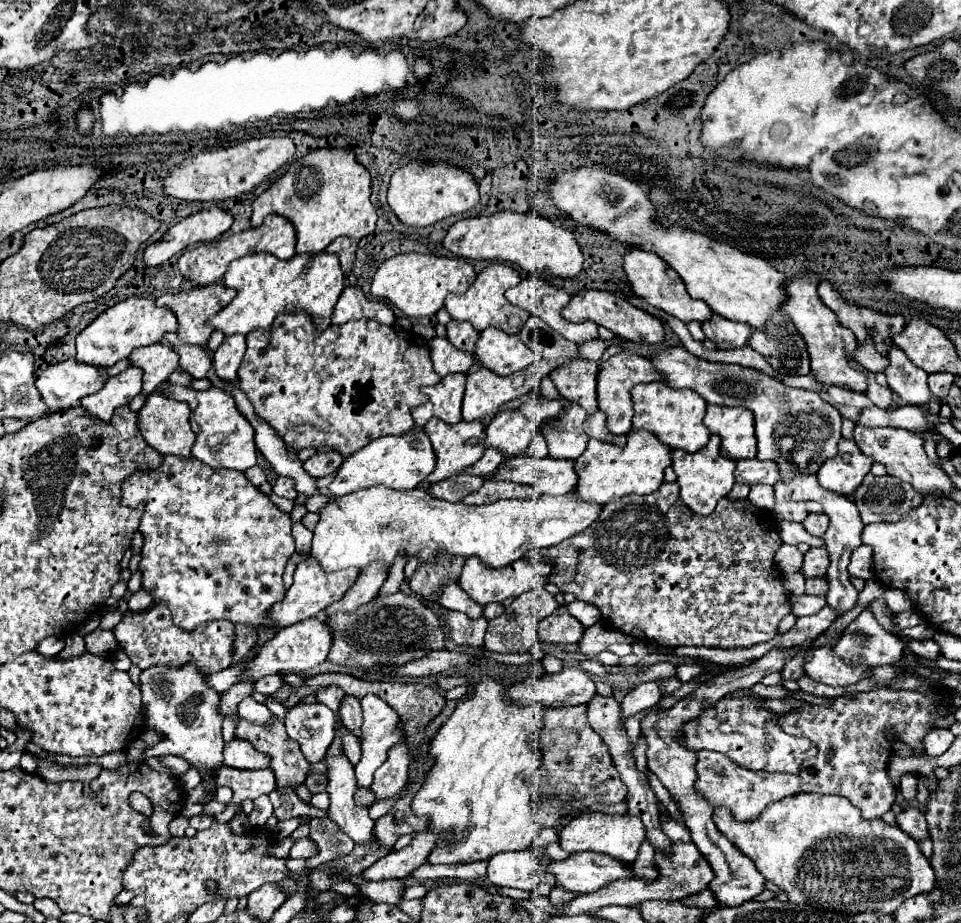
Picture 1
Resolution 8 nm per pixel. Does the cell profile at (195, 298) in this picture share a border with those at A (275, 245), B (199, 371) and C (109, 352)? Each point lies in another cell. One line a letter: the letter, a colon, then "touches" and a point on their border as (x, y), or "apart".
A: touches (207, 285)
B: touches (189, 344)
C: touches (171, 312)

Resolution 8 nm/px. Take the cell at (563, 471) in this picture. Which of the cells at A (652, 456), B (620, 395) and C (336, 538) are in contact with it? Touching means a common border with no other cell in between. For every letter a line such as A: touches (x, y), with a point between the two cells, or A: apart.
A: touches (575, 474)
B: apart
C: touches (555, 495)

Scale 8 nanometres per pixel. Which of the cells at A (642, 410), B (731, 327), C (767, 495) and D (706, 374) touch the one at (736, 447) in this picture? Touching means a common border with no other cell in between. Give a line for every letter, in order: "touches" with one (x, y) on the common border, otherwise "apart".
A: touches (703, 421)
B: apart
C: apart
D: touches (752, 417)

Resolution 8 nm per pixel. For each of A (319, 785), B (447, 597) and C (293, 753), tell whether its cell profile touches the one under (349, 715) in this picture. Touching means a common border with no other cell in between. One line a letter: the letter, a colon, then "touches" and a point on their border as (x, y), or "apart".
A: apart
B: apart
C: apart

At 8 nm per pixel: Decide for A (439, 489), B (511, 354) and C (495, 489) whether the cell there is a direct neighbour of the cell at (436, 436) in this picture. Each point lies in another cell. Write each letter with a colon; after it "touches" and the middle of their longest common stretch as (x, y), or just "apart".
A: touches (447, 477)
B: apart
C: apart

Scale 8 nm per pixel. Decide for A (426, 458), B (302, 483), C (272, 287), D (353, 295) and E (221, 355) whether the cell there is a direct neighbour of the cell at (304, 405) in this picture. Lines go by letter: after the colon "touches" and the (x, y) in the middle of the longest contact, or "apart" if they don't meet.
A: touches (378, 438)
B: touches (263, 418)
C: touches (291, 312)
D: touches (363, 319)
E: touches (242, 358)

